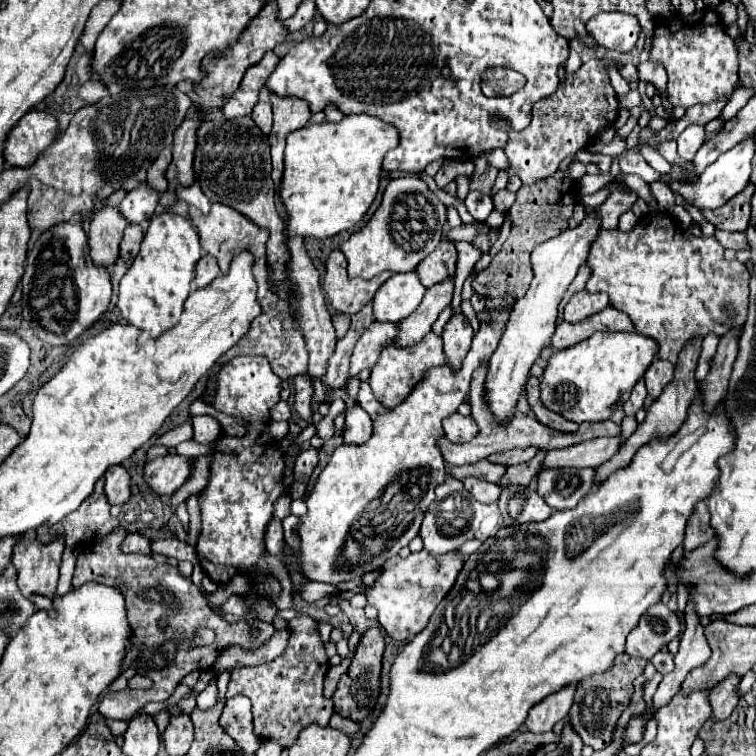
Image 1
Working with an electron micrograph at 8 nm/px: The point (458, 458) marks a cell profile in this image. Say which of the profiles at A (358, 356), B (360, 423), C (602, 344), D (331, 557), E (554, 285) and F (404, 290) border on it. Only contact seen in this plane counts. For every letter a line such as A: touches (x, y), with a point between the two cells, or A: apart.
A: apart
B: apart
C: touches (594, 422)
D: touches (441, 451)
E: touches (486, 404)
F: apart

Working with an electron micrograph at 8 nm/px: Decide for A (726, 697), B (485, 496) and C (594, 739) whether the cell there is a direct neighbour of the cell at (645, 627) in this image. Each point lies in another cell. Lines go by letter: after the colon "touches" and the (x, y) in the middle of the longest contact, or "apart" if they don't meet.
A: apart
B: apart
C: touches (638, 657)

